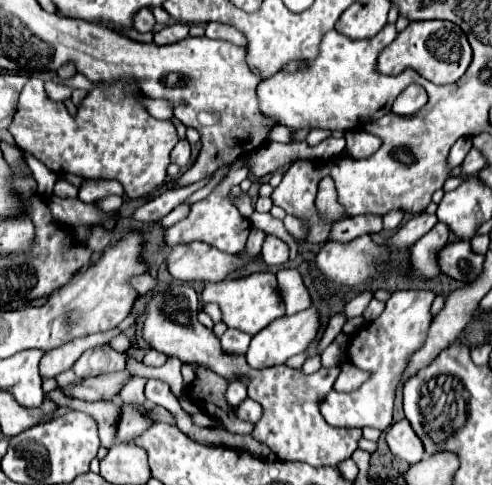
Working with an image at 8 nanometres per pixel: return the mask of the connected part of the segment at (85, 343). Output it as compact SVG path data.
M110 329L106 333L94 333L94 335L86 335L86 337L80 337L80 339L74 339L58 349L52 349L50 353L46 353L39 363L39 373L42 379L48 379L48 377L56 377L58 373L70 369L78 357L90 349L90 347L96 347L96 345L104 345L108 343L112 337L116 337L120 333L120 329Z

